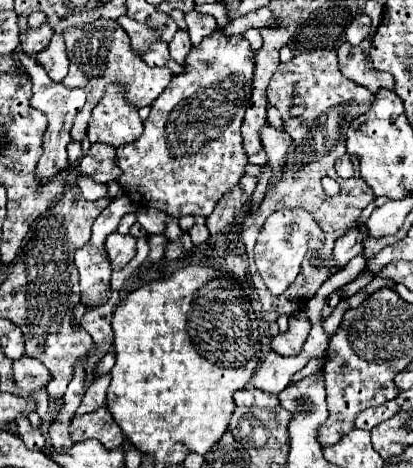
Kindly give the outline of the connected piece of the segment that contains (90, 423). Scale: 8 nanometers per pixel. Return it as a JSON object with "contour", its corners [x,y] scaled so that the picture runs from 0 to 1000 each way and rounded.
{"contour":[[[254,870],[211,882],[211,887],[182,887],[172,900],[172,938],[182,947],[196,947],[206,938],[235,938],[245,951],[274,959],[298,951],[298,929],[283,904],[274,904],[274,891]]]}

